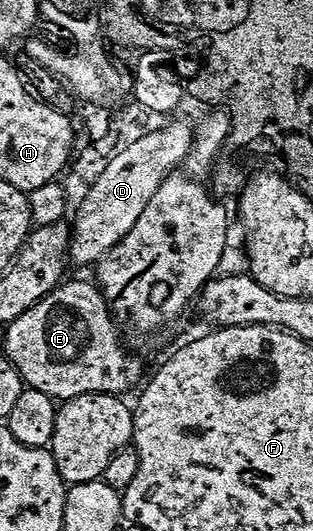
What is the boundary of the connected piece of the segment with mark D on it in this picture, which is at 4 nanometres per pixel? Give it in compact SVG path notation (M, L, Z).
M182 123L183 125L169 125L166 129L157 129L154 133L146 132L139 139L137 144L134 146L134 150L131 151L130 155L126 155L126 157L119 157L116 162L113 164L113 168L109 169L108 173L105 173L105 177L101 178L100 185L91 185L91 196L88 198L88 204L85 204L85 208L83 210L79 210L75 213L75 217L77 218L77 222L74 220L71 225L71 257L78 261L81 265L89 265L89 267L96 266L97 262L101 260L102 257L108 255L109 252L112 251L113 248L121 240L124 239L127 234L131 231L131 227L135 227L135 223L139 223L139 215L143 215L143 211L147 211L147 203L151 203L151 199L153 198L153 189L159 191L157 188L157 181L161 180L161 177L167 180L168 177L174 172L173 169L176 165L181 165L185 160L191 157L191 154L194 152L195 139L193 139L193 133L188 124Z

